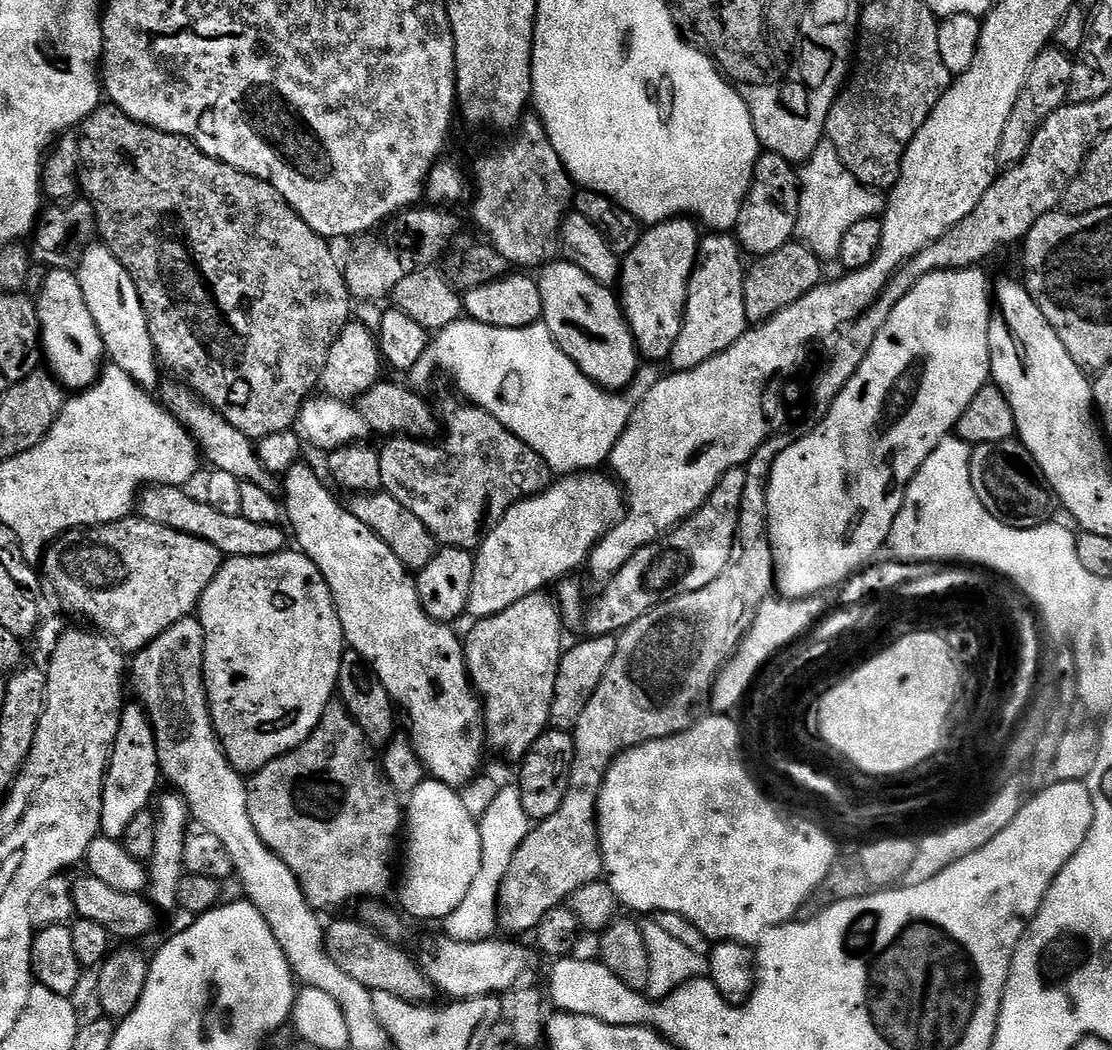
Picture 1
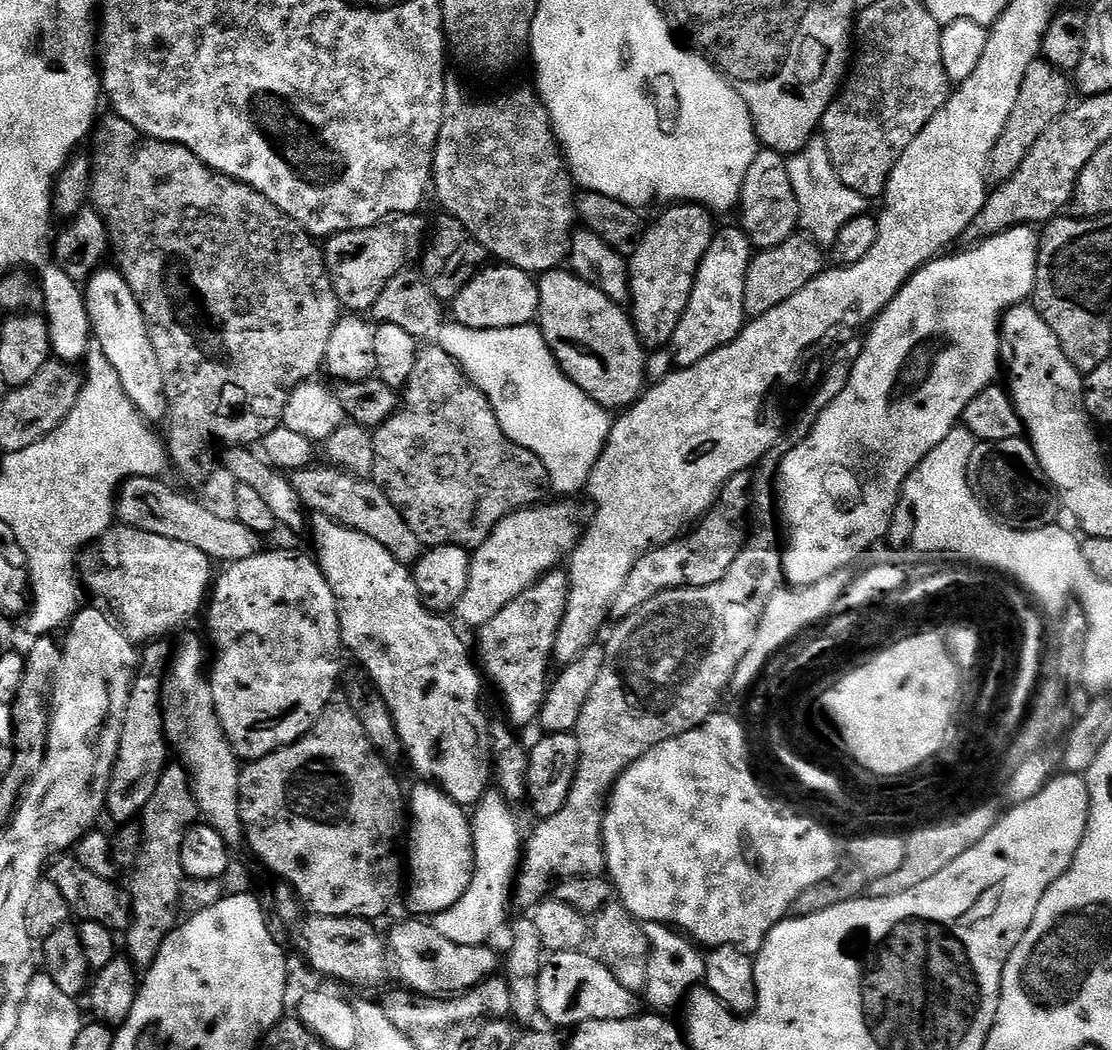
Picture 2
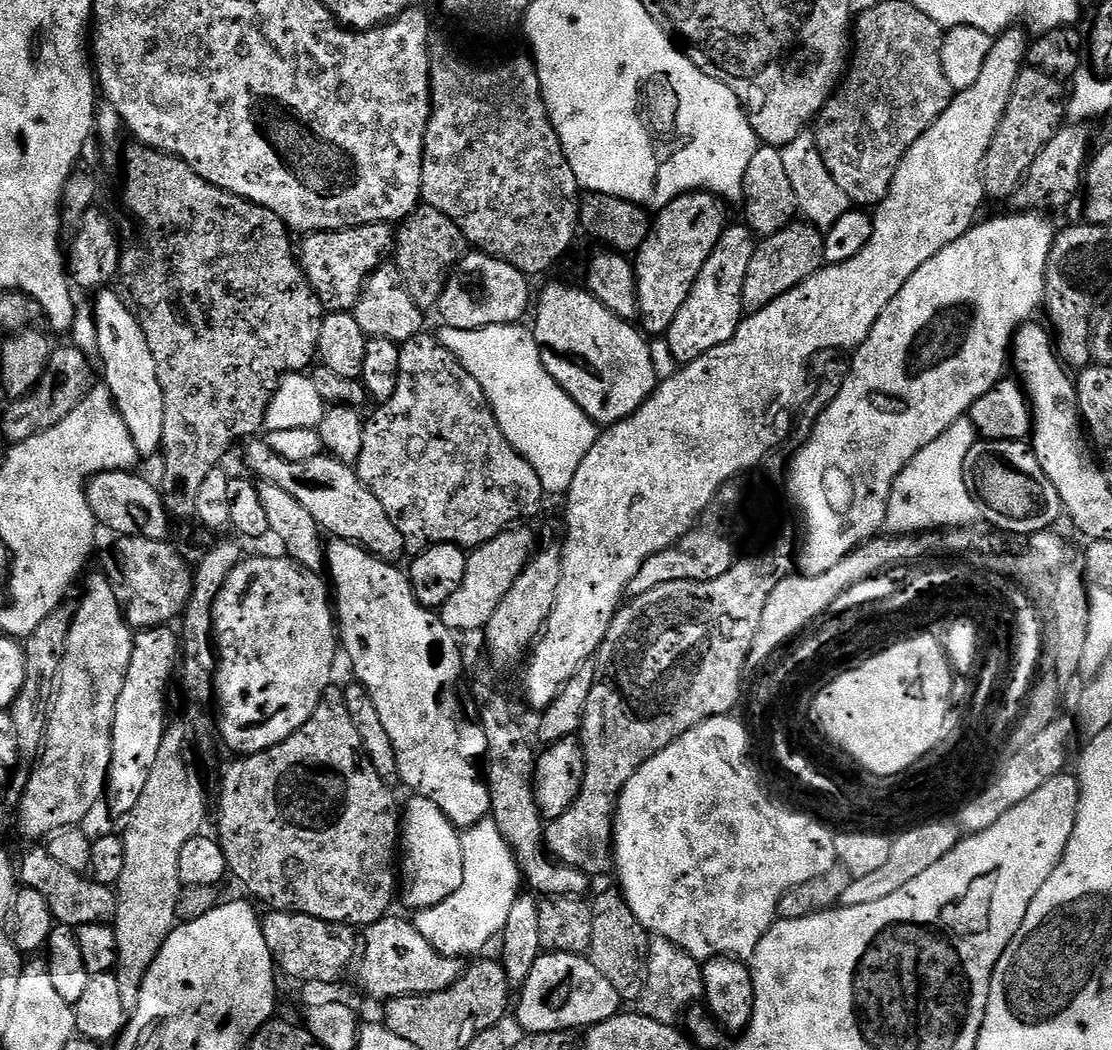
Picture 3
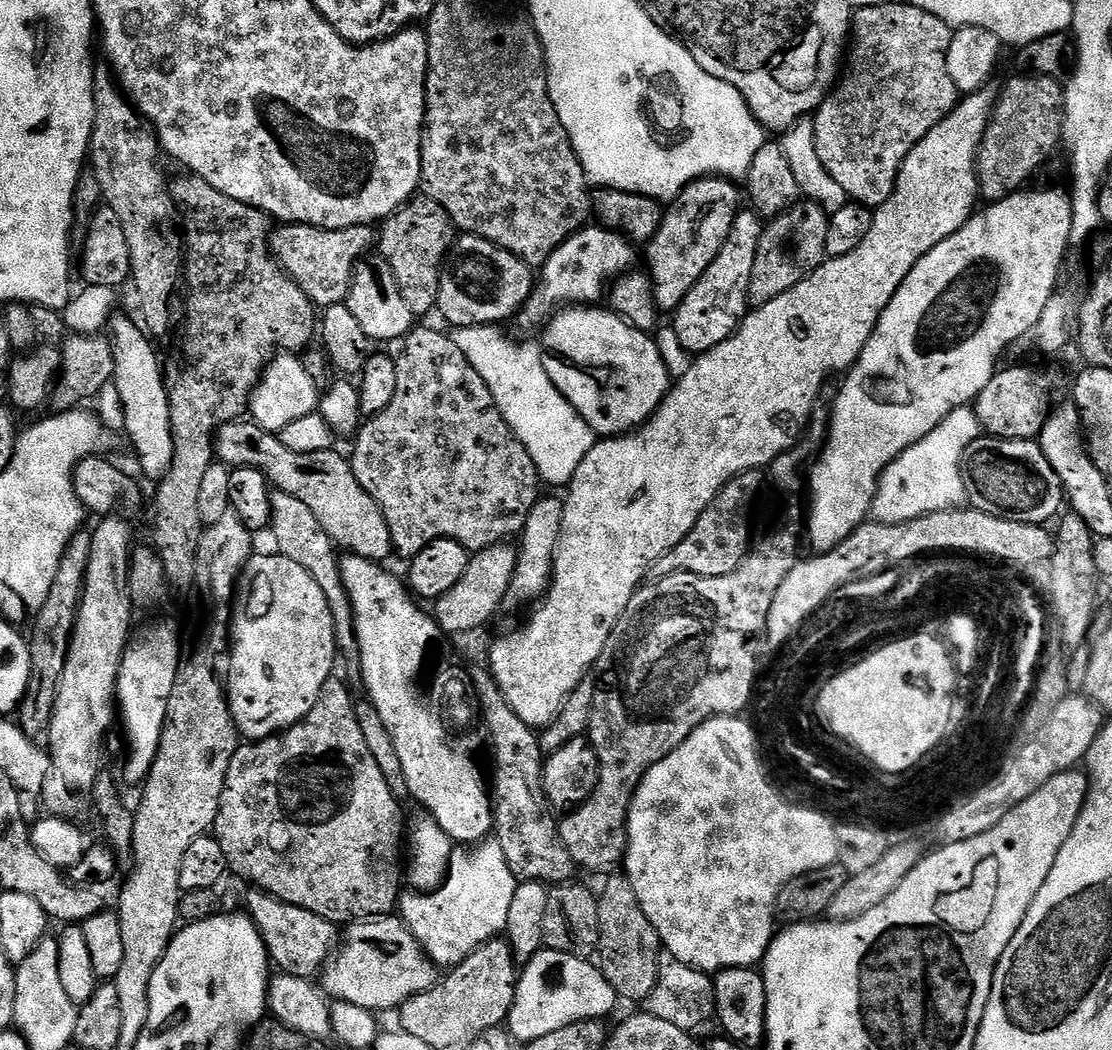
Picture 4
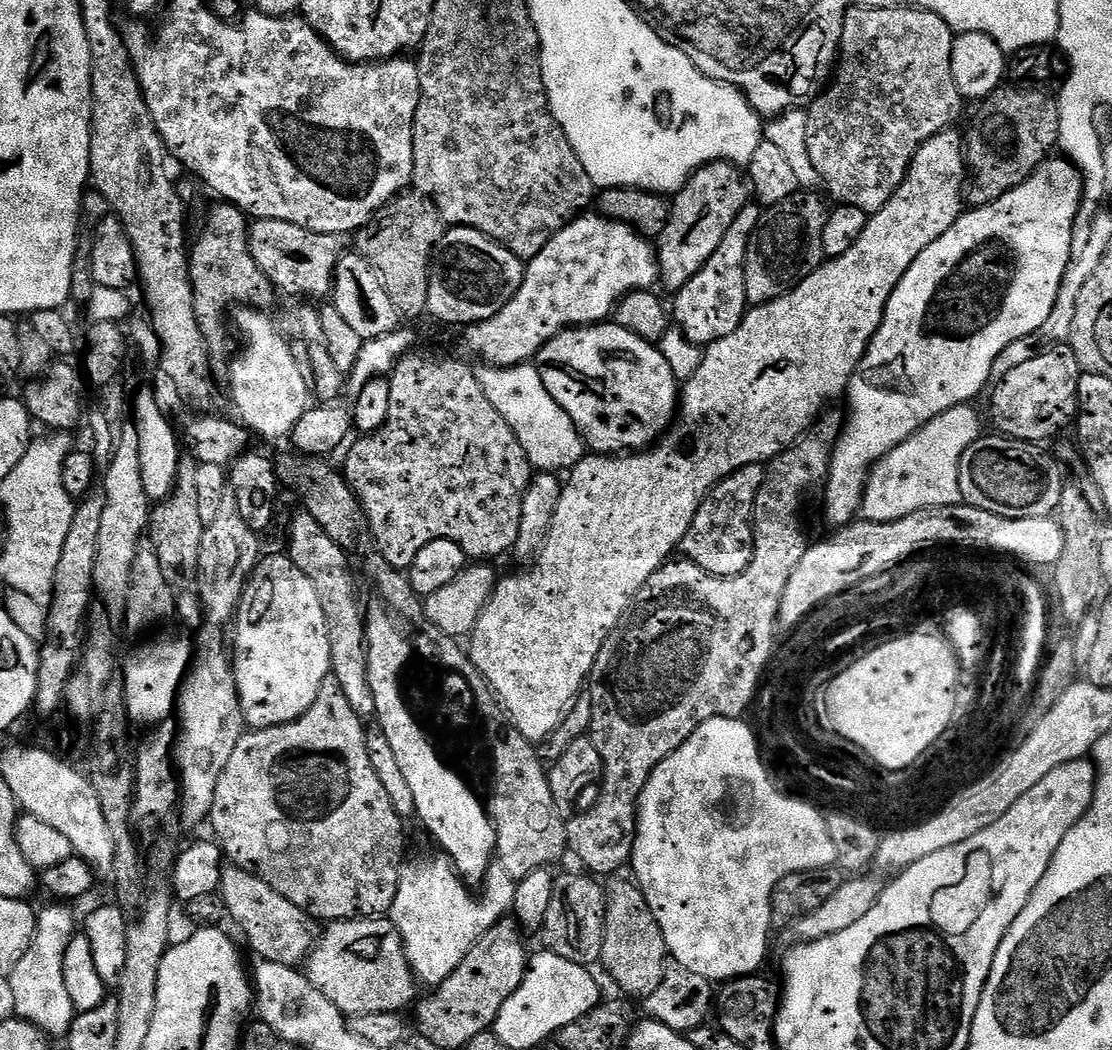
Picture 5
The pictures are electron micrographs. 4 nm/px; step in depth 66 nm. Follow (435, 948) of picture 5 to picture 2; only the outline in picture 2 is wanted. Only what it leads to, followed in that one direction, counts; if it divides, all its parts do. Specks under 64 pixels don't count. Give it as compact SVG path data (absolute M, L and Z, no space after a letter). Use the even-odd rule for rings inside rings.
M499 790L485 792L479 804L475 805L476 817L473 815L470 820L472 825L472 881L466 894L462 894L462 898L458 898L458 902L454 902L450 910L440 912L435 916L434 923L438 934L442 934L442 938L450 938L450 942L458 942L462 946L487 945L491 941L488 939L503 926L504 919L508 916L508 904L510 908L510 901L514 896L514 881L522 859L520 824L516 821L512 808L513 805Z

